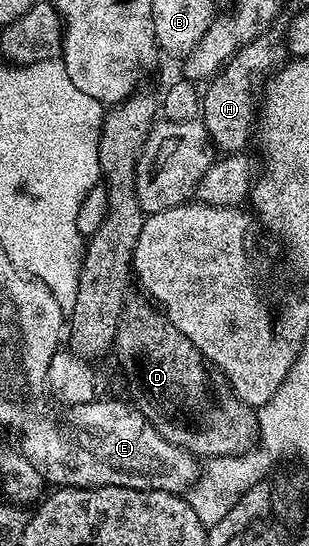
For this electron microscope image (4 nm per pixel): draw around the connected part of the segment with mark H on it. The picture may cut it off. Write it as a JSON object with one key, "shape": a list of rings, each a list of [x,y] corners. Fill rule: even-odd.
{"shape":[[[271,31],[252,39],[237,50],[234,58],[223,64],[220,72],[205,86],[201,94],[200,120],[210,135],[210,144],[219,154],[229,155],[243,152],[246,144],[256,133],[256,114],[260,108],[259,98],[254,97],[254,76],[257,73],[273,74],[282,68],[288,57],[283,38]]]}

